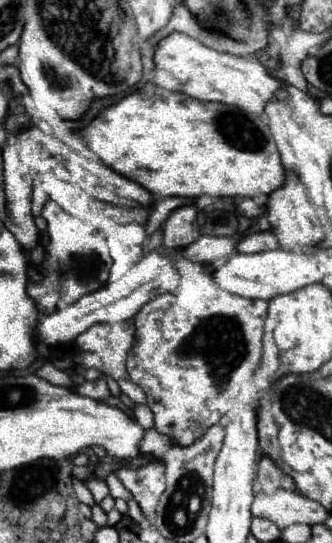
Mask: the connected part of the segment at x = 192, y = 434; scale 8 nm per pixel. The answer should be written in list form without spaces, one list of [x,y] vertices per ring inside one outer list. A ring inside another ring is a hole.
[[[209,288],[209,308],[197,312],[197,314],[189,314],[187,310],[183,310],[179,304],[177,304],[177,296],[171,294],[171,292],[165,292],[165,294],[159,294],[157,298],[149,300],[135,316],[135,342],[129,350],[129,356],[127,356],[127,372],[129,372],[129,380],[135,382],[147,396],[147,406],[151,408],[153,412],[153,418],[155,418],[155,430],[171,440],[175,440],[177,446],[191,446],[195,440],[199,440],[213,424],[217,424],[221,420],[221,416],[233,406],[233,402],[237,400],[239,392],[241,392],[241,386],[247,384],[253,374],[255,374],[255,368],[259,366],[261,362],[261,354],[263,354],[263,322],[265,322],[265,314],[267,314],[267,302],[265,300],[249,300],[249,298],[241,298],[237,294],[229,294],[225,290],[219,290],[219,288]]]

